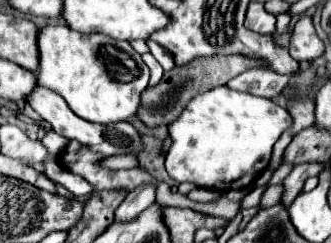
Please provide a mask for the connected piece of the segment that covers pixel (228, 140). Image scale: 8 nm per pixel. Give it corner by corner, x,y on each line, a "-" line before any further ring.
225,85
193,97
175,123
169,125
173,139
165,157
167,173
177,183
229,191
243,189
267,169
273,143
291,125
289,113
275,101
259,101
251,93
239,93

